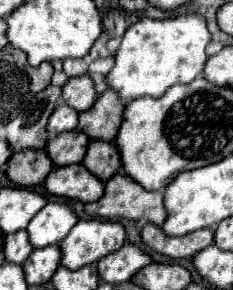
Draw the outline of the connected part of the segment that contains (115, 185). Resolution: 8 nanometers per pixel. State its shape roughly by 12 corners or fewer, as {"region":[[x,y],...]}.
{"region":[[124,174],[86,204],[102,220],[146,220],[162,226],[162,192],[148,192]]}

